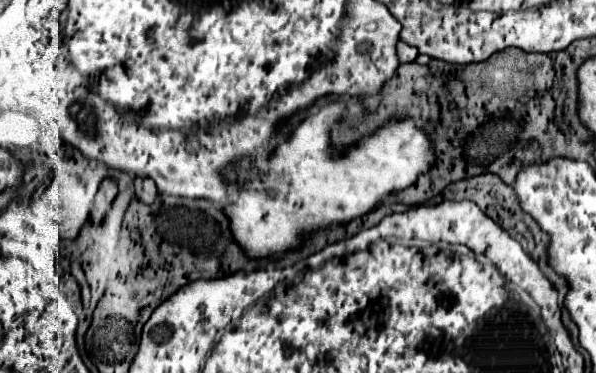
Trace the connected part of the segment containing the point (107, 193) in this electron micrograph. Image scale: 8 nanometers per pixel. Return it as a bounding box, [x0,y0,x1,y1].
[91,179,117,225]

